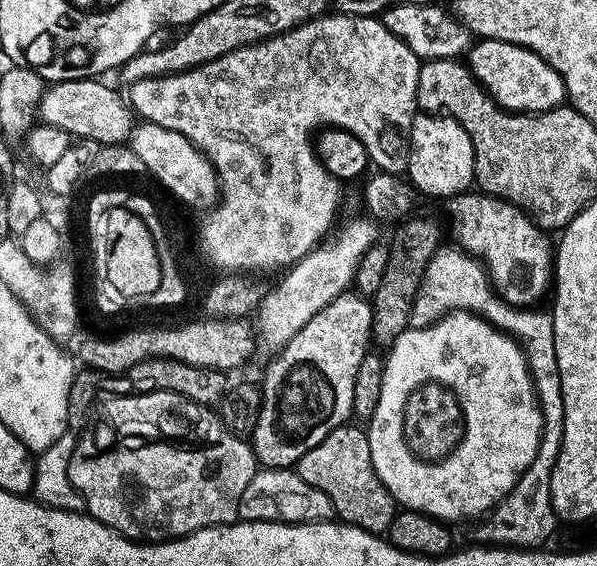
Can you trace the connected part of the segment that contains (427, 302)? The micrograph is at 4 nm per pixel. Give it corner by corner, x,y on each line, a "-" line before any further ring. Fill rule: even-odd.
441,248
433,256
433,260
429,260
429,268
417,292
417,299
414,300
411,326
415,328
431,326
446,314
457,310
477,312
480,318
484,318
503,333
510,334
516,342
522,345
523,355
527,357
527,366
531,369
531,382
535,386
535,397
539,400
539,411
543,417
541,440
531,467
520,476
517,484
502,498
499,505
486,515
485,520
478,523
478,526
480,525
478,541
490,546
506,546
513,550
533,550
550,543
547,541
550,540
551,533
555,530
555,522
557,523
557,515
551,499
551,477
553,476
553,464
557,464
557,452
561,452
561,436
565,424
565,400
561,396
561,372
557,368
557,344
553,344
553,320
546,309
510,306
504,298
496,294
494,286
491,285
491,279
487,277
486,269
479,259
471,257
465,250
447,249

